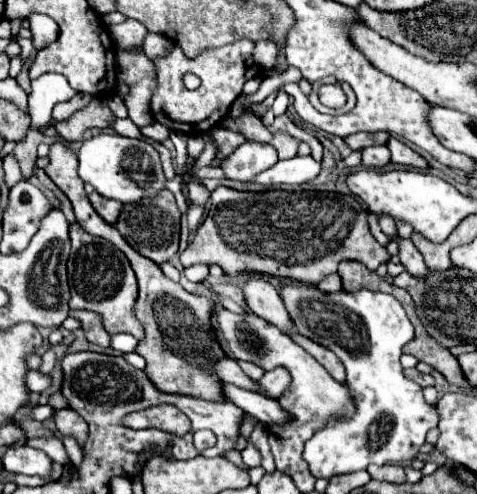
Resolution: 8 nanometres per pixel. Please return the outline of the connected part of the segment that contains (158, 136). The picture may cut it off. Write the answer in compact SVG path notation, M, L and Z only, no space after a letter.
M161 125L141 127L141 133L143 133L145 137L151 137L151 139L155 139L155 141L163 141L163 139L167 139L167 137L169 137L169 131L167 131L167 129L163 129Z

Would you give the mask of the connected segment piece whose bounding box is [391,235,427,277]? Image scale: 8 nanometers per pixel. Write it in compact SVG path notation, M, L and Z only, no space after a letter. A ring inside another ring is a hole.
M393 235L391 241L395 241L399 245L399 259L405 265L405 269L413 277L425 277L427 275L427 265L423 263L423 257L417 251L417 247L409 239L401 239L399 235Z

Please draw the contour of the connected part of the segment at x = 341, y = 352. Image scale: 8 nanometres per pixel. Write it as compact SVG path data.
M281 285L279 295L283 305L297 329L297 333L309 337L311 341L331 349L341 363L345 365L347 379L345 385L355 403L355 413L349 419L329 419L325 427L321 427L307 443L303 451L303 459L309 463L309 471L313 477L333 477L341 473L353 473L359 469L367 469L367 465L387 465L387 463L409 463L417 457L419 447L425 443L425 435L429 429L437 427L439 415L437 409L427 405L423 399L423 389L403 375L403 367L399 363L401 349L413 337L413 325L405 315L401 303L387 293L359 289L349 293L345 289L337 293L325 293L315 285Z

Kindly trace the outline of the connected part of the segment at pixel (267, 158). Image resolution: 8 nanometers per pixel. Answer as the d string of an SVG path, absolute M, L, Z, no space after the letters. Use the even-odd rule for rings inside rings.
M249 141L249 143L243 143L241 147L237 147L227 157L227 161L223 161L223 171L229 179L247 181L247 179L259 175L261 171L273 167L277 161L279 161L277 151L271 149L269 143Z

